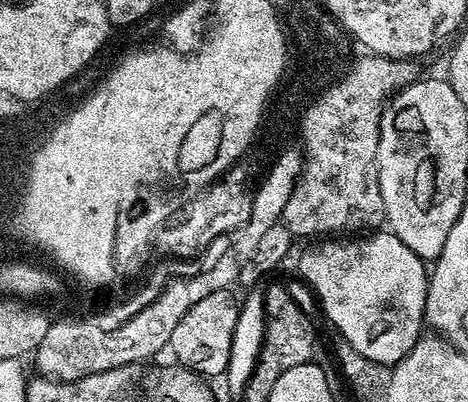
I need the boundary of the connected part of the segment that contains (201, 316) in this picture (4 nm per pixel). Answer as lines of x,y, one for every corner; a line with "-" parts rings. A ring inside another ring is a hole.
231,289
210,292
210,296
198,300
182,320
174,327
174,336
170,336
168,346
177,363
195,374
223,375
230,364
230,348
233,343
234,326
238,321
241,303
232,295

